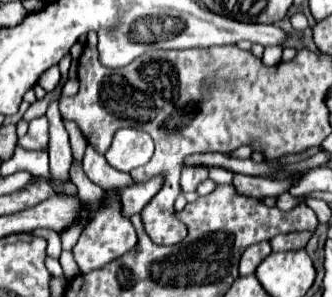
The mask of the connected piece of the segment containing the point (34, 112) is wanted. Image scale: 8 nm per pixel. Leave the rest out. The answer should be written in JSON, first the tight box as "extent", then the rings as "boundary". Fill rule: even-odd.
{"extent":[22,79,65,122],"boundary":[[[61,79],[53,91],[47,93],[43,99],[37,100],[28,108],[22,119],[30,122],[34,118],[45,115],[49,103],[53,101],[53,99],[58,99],[60,97],[64,85],[65,81]]]}

